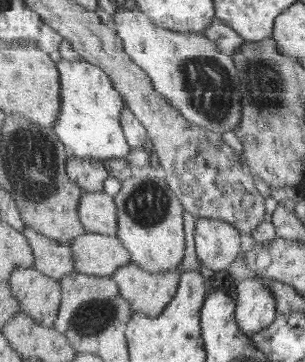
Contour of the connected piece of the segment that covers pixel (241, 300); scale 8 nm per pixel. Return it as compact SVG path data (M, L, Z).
M247 278L234 286L237 298L236 319L250 337L269 328L278 317L276 296L264 278Z

